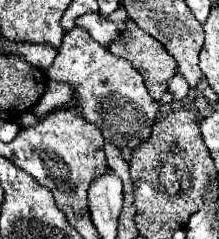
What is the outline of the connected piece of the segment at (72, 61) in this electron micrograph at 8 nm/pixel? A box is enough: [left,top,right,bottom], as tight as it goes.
[46,26,162,150]

